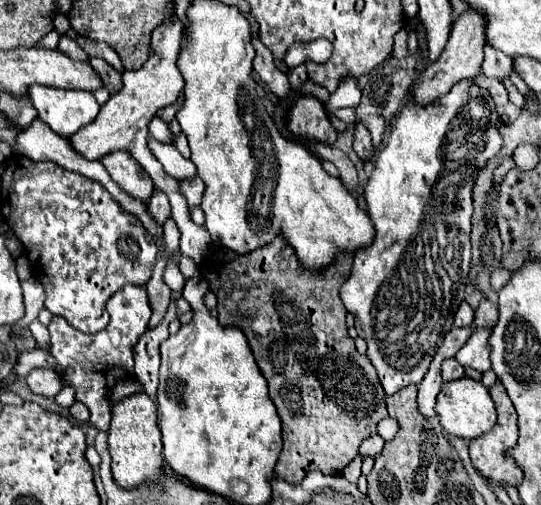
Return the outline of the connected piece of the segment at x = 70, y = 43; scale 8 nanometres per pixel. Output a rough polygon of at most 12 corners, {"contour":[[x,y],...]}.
{"contour":[[66,35],[60,38],[57,49],[72,59],[87,61],[88,54],[77,41]]}

